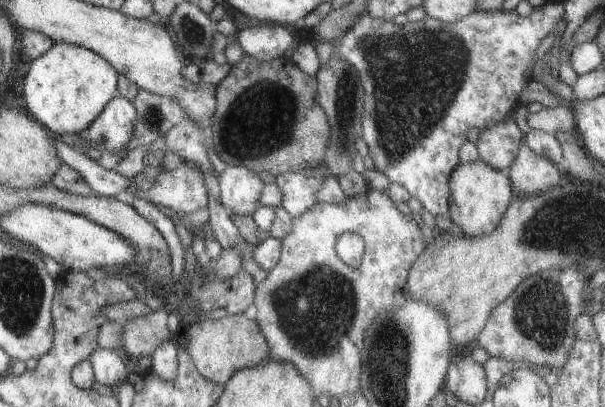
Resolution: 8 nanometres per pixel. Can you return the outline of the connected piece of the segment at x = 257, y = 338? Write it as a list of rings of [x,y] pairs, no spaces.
[[[244,313],[229,314],[219,319],[199,317],[188,321],[184,327],[185,334],[189,336],[186,351],[196,371],[214,383],[225,384],[239,369],[256,367],[270,358],[269,345],[257,321],[245,317]]]

